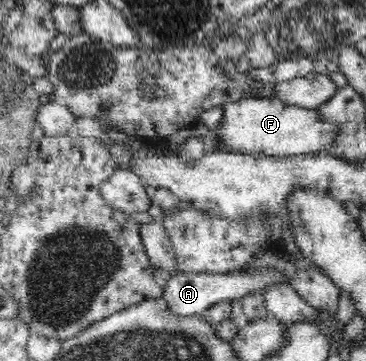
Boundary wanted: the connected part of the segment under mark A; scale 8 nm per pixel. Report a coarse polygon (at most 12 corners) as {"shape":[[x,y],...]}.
{"shape":[[177,273],[164,289],[177,318],[218,301],[262,294],[283,273]]}

